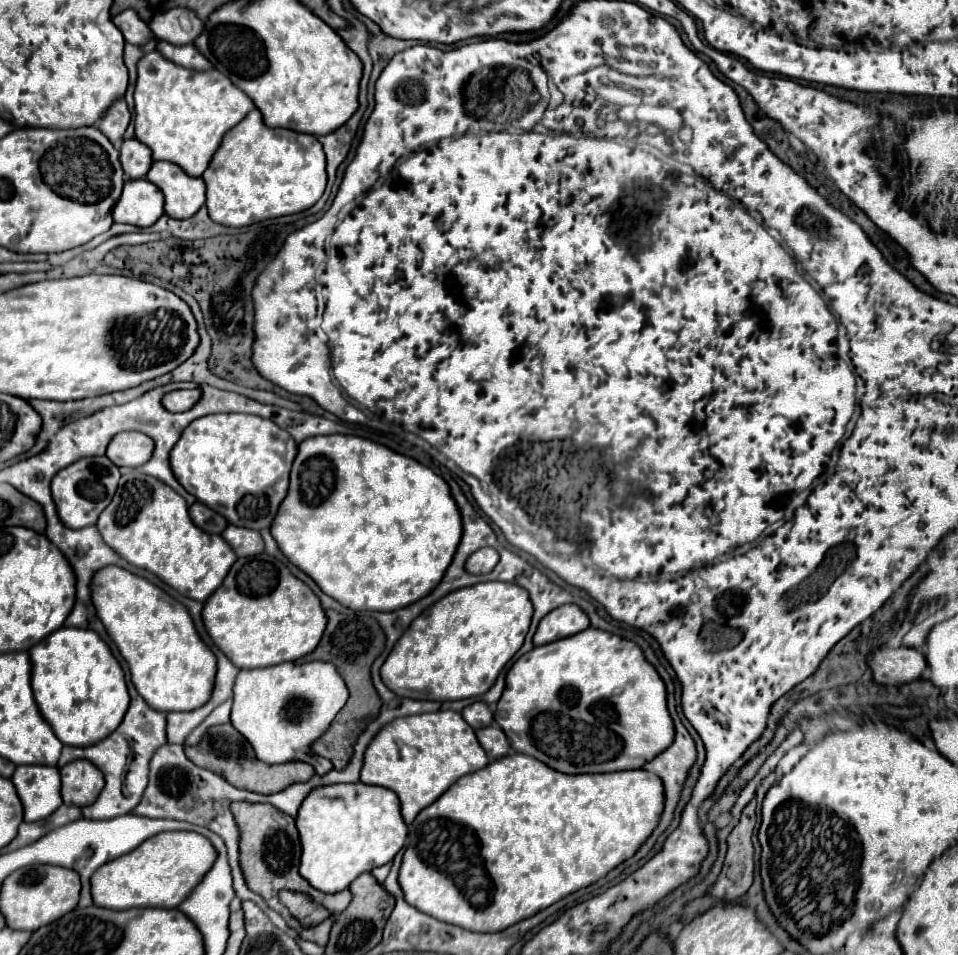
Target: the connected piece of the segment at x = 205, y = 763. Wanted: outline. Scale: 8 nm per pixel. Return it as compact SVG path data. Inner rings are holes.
M231 723L225 725L215 725L211 729L207 729L207 733L201 737L199 745L195 747L185 747L185 755L189 757L189 761L193 761L199 767L211 769L213 773L225 777L231 785L239 787L239 789L247 789L247 791L255 791L255 793L279 793L285 787L293 785L293 783L301 783L307 781L309 777L315 775L315 769L309 763L301 763L301 761L291 761L291 763L283 763L283 765L267 765L263 761L259 761L251 749L251 745L241 737L241 733L237 733L237 729Z

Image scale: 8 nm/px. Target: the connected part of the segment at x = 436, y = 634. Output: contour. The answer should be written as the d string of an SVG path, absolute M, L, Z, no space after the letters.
M491 581L451 591L399 637L381 665L381 679L395 695L409 699L455 701L483 695L523 645L531 615L531 601L519 585Z

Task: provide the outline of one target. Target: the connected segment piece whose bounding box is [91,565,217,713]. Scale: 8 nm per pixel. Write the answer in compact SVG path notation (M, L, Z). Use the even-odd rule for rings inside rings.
M123 567L99 569L91 581L91 601L109 637L129 665L137 693L157 711L191 711L209 701L217 659L195 631L187 609L165 591Z

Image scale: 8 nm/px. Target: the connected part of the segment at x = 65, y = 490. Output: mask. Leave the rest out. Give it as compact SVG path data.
M105 455L83 457L81 461L75 461L69 467L61 469L51 481L51 491L63 525L71 529L95 525L101 511L111 503L117 483L119 483L119 467L115 467Z

